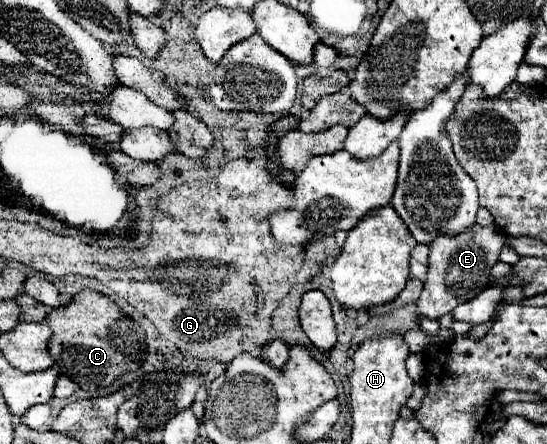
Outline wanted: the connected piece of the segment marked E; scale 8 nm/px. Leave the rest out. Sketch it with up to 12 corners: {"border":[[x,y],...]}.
{"border":[[474,225],[430,243],[420,315],[490,283],[506,235]]}

